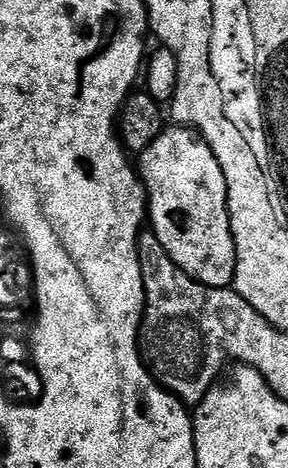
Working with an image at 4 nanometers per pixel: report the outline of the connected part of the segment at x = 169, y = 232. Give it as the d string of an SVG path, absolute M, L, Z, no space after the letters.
M169 126L139 156L138 174L148 193L146 219L150 230L162 241L162 249L197 283L231 288L236 277L236 246L228 216L228 186L222 165L218 165L208 142L187 126Z

